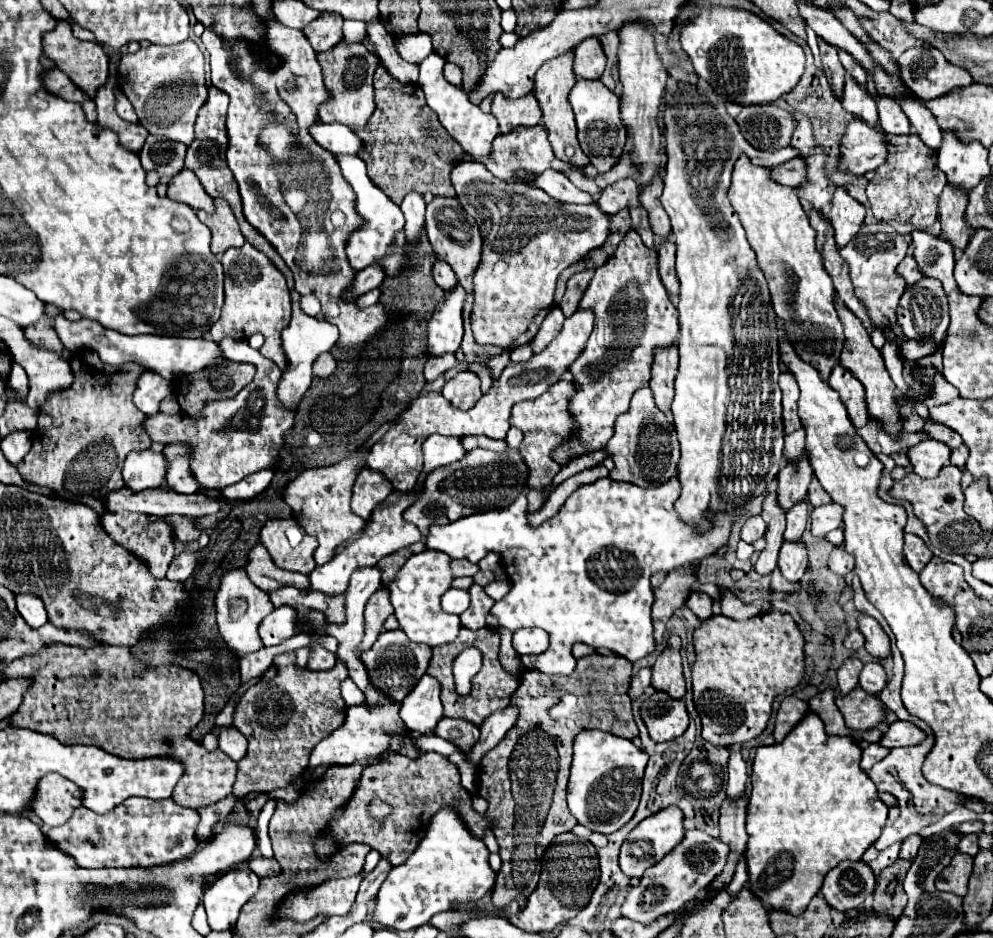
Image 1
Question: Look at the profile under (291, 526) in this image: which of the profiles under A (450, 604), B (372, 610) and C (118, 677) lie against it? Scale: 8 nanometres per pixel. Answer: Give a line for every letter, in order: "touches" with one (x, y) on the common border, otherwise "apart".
A: apart
B: apart
C: apart

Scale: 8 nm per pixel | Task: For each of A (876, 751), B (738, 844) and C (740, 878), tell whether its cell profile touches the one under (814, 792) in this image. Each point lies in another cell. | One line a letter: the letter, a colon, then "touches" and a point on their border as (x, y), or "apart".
A: touches (860, 760)
B: touches (745, 828)
C: touches (747, 867)

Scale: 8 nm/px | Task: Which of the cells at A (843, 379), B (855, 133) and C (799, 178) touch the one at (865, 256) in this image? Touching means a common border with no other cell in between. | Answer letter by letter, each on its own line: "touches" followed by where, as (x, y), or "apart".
A: apart
B: apart
C: apart

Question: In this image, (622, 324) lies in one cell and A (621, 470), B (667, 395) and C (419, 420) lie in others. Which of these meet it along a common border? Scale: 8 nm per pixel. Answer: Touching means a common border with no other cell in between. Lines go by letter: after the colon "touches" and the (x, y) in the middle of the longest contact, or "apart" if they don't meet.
A: touches (623, 412)
B: touches (654, 358)
C: touches (589, 335)

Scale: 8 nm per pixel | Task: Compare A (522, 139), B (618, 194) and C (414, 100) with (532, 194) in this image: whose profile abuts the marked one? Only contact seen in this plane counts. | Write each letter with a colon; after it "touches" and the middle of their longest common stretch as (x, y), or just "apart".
A: touches (501, 178)
B: touches (601, 209)
C: touches (449, 175)

